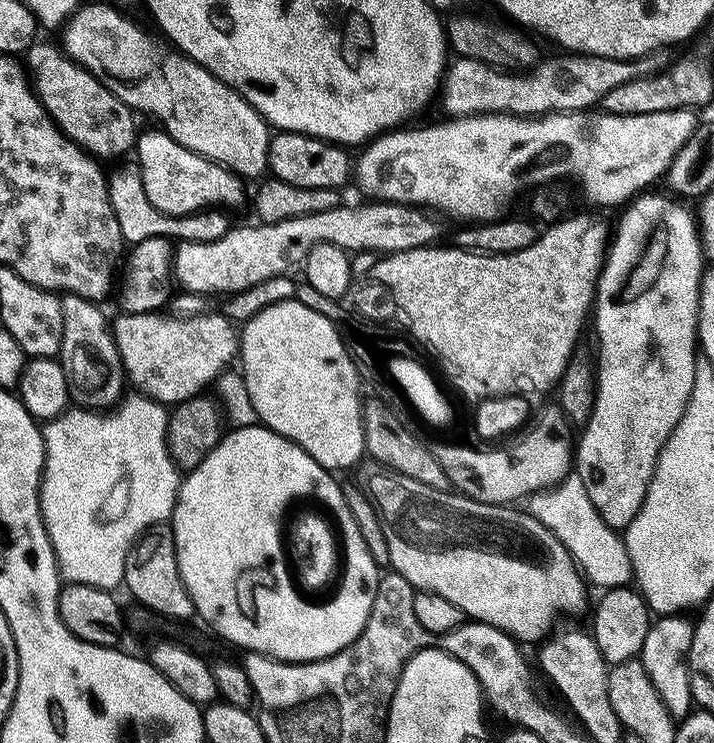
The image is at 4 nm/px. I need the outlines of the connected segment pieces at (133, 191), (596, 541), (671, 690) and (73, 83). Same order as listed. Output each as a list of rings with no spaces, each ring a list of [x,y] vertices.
[[[137,165],[126,166],[115,175],[112,174],[109,177],[108,188],[115,217],[118,218],[125,243],[129,245],[135,246],[156,238],[167,238],[176,242],[210,243],[222,239],[229,232],[230,222],[225,217],[227,215],[218,210],[209,210],[186,217],[162,215],[146,195],[146,188],[142,183],[141,172]]]
[[[570,474],[555,488],[536,493],[531,497],[531,504],[533,521],[550,530],[560,540],[591,587],[593,584],[599,590],[611,590],[627,588],[633,583],[632,563],[624,537],[600,517],[594,502],[590,502],[586,482],[582,482],[580,475]]]
[[[687,615],[661,616],[646,634],[646,646],[642,646],[638,657],[641,666],[650,675],[654,688],[663,698],[665,706],[677,722],[687,720],[694,712],[694,698],[688,662],[692,659],[692,643],[696,637],[696,624],[688,621]]]
[[[43,42],[32,45],[26,54],[26,64],[37,96],[49,116],[52,117],[57,127],[68,139],[74,141],[89,155],[104,162],[112,158],[118,158],[131,149],[132,151],[135,149],[138,142],[138,131],[136,132],[136,122],[134,120],[136,119],[135,113],[100,80],[94,78],[80,64],[74,63],[68,56],[65,56],[57,45],[54,47],[50,44],[43,44]]]

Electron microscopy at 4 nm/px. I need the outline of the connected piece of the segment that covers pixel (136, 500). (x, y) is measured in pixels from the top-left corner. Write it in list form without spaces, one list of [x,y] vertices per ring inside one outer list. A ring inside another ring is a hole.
[[[132,394],[115,410],[108,410],[101,414],[96,410],[76,406],[65,412],[63,416],[59,416],[57,420],[43,425],[46,458],[44,459],[44,483],[40,486],[40,505],[44,511],[44,521],[48,527],[50,542],[56,551],[56,561],[60,563],[63,579],[68,584],[85,584],[106,592],[112,592],[116,590],[116,587],[119,589],[123,585],[124,575],[126,574],[126,558],[132,547],[136,545],[137,540],[155,524],[168,524],[171,521],[176,503],[180,497],[182,473],[172,460],[172,455],[168,449],[169,415],[169,409],[165,405],[150,400],[147,396]]]

